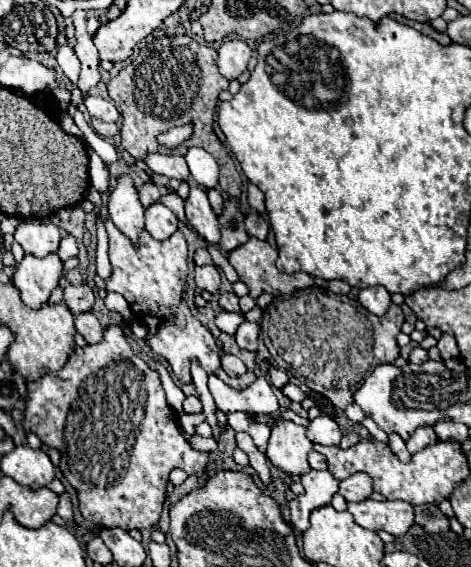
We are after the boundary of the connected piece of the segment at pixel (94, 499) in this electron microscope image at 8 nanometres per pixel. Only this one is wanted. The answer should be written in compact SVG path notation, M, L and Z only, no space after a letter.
M108 327L104 331L104 341L86 345L80 357L76 347L60 371L28 383L24 431L38 435L44 445L60 451L58 467L66 481L76 489L80 513L98 527L120 527L124 531L154 527L164 505L168 473L180 467L188 475L196 475L202 473L208 463L208 453L192 449L178 431L176 415L166 403L158 373L132 353L120 327Z

